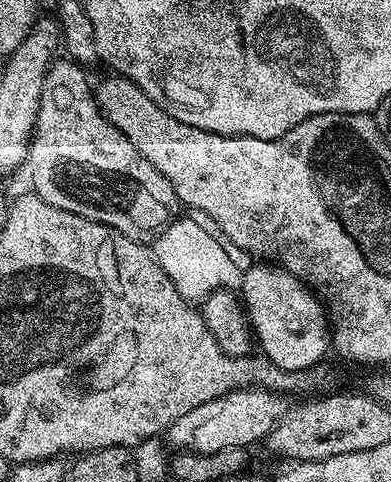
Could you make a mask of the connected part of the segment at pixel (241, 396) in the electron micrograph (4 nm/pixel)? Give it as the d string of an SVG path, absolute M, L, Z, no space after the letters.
M245 388L231 390L228 394L218 396L206 404L198 404L191 412L186 412L174 424L170 424L166 431L168 442L180 452L194 454L213 454L222 452L222 448L252 448L255 442L263 443L269 432L278 424L290 407L290 402L285 395L276 393L275 390L261 390L259 388Z

